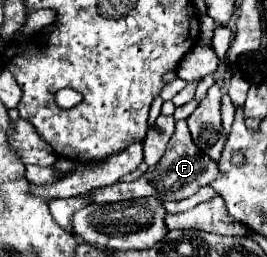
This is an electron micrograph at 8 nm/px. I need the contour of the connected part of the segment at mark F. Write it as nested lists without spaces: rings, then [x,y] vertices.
[[[186,121],[176,123],[176,131],[168,143],[168,151],[162,157],[162,161],[150,171],[150,177],[156,175],[156,179],[148,179],[146,175],[142,179],[136,179],[132,183],[114,183],[108,187],[92,189],[90,199],[94,203],[112,203],[112,201],[130,201],[130,199],[140,199],[140,197],[156,197],[160,201],[180,201],[186,197],[192,197],[200,187],[210,185],[214,179],[220,177],[220,167],[216,161],[210,157],[204,157],[204,153],[194,145]]]

